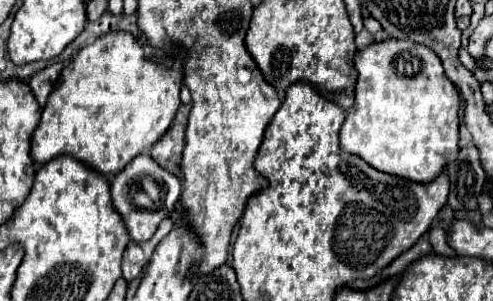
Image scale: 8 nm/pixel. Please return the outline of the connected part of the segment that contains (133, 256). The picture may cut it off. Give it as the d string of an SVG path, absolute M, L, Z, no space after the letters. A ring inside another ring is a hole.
M166 218L166 222L162 222L162 226L158 226L158 234L154 234L154 238L150 238L150 242L130 242L126 252L124 252L124 260L122 260L122 276L126 280L134 280L144 266L150 262L150 256L154 252L154 248L160 244L160 240L164 236L170 234L172 230L172 220Z

